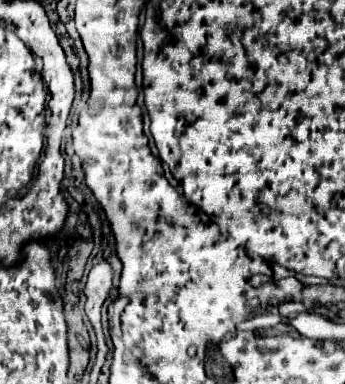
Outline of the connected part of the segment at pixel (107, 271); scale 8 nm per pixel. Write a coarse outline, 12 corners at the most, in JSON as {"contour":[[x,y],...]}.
{"contour":[[100,261],[84,287],[100,359],[108,353],[100,325],[100,307],[112,289],[112,267]]}

